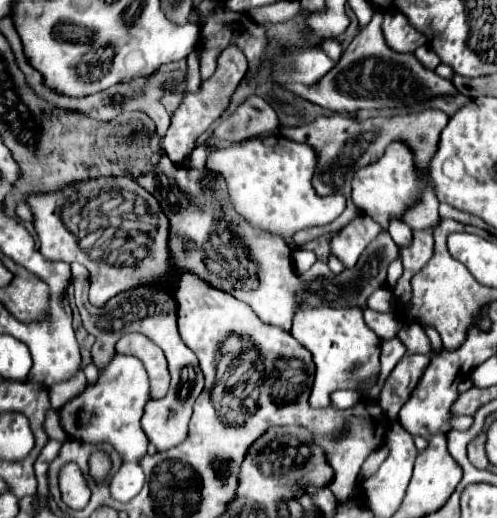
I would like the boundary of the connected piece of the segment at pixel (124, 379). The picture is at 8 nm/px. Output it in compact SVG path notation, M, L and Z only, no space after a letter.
M114 354L114 358L100 370L96 384L88 384L76 398L60 408L60 426L72 438L72 420L76 422L74 438L84 444L112 444L122 458L122 466L110 480L110 496L118 502L130 502L144 486L144 474L140 468L142 456L146 456L148 438L140 426L144 406L150 400L148 376L142 362L134 356Z

